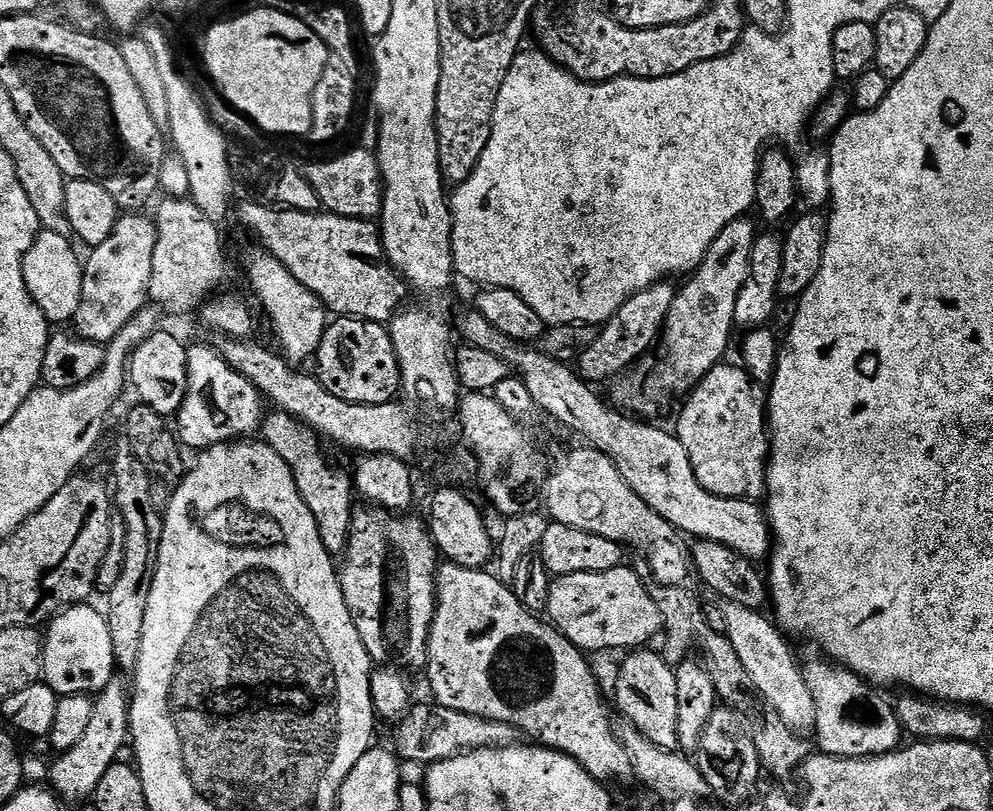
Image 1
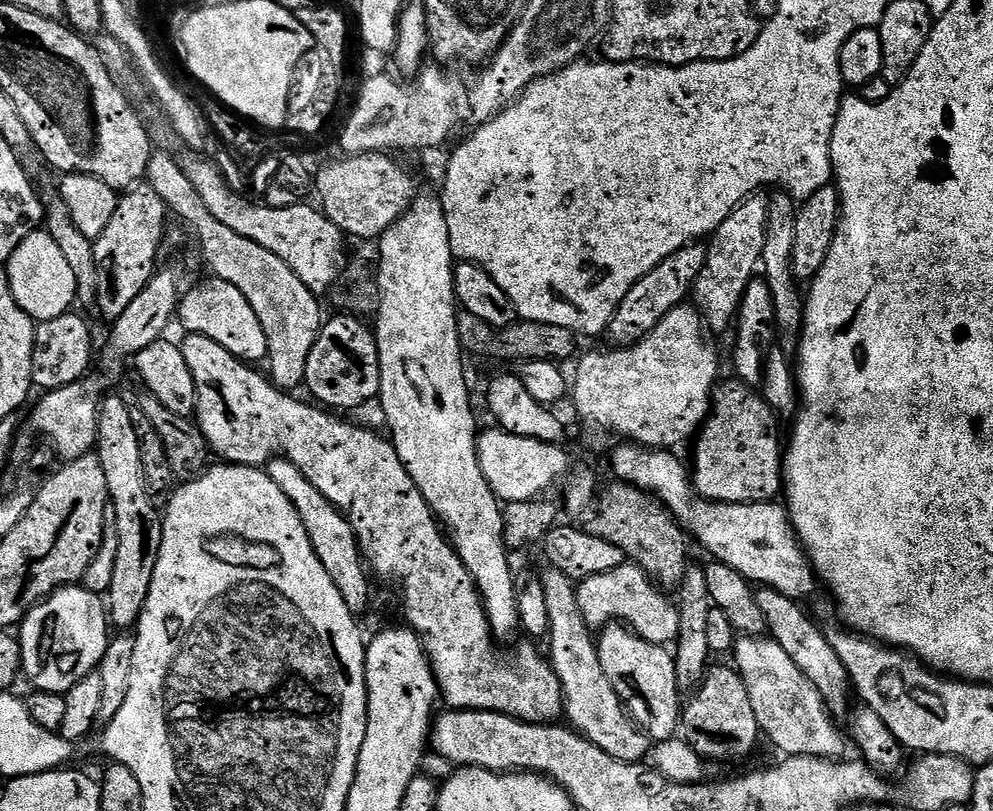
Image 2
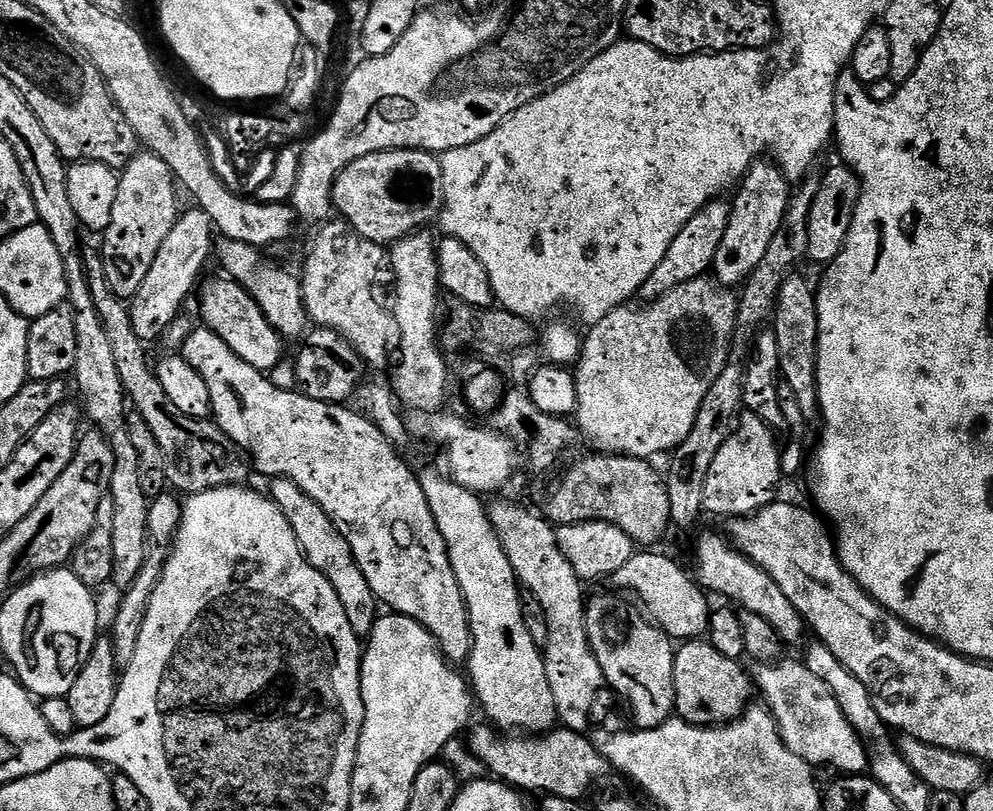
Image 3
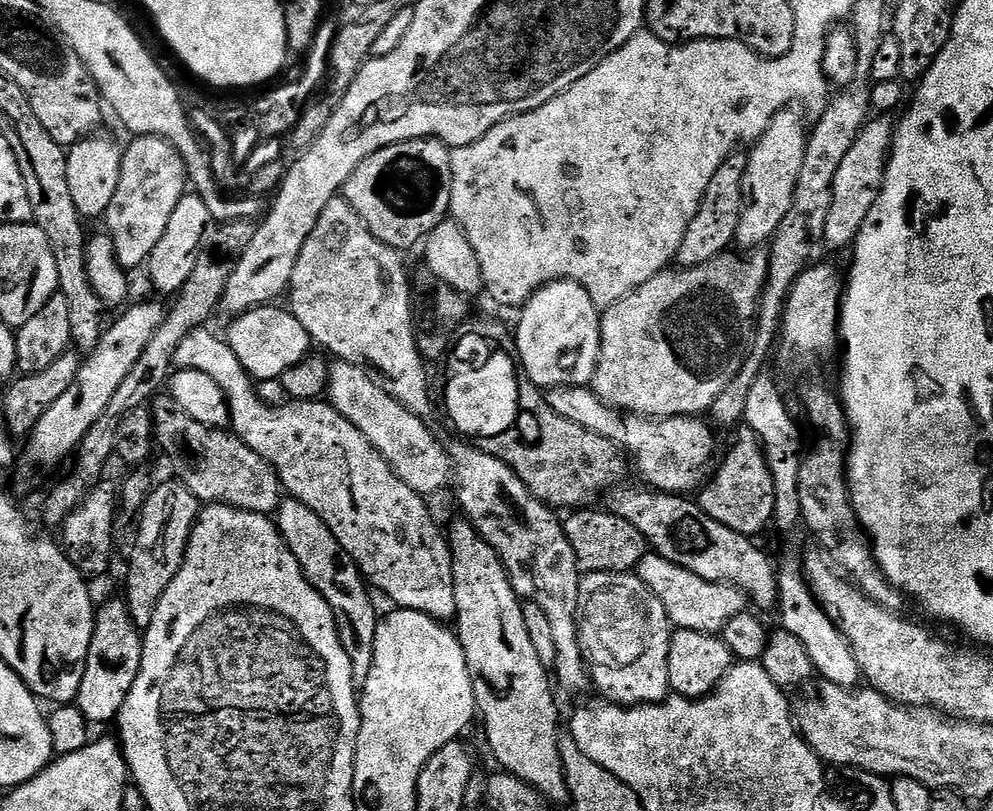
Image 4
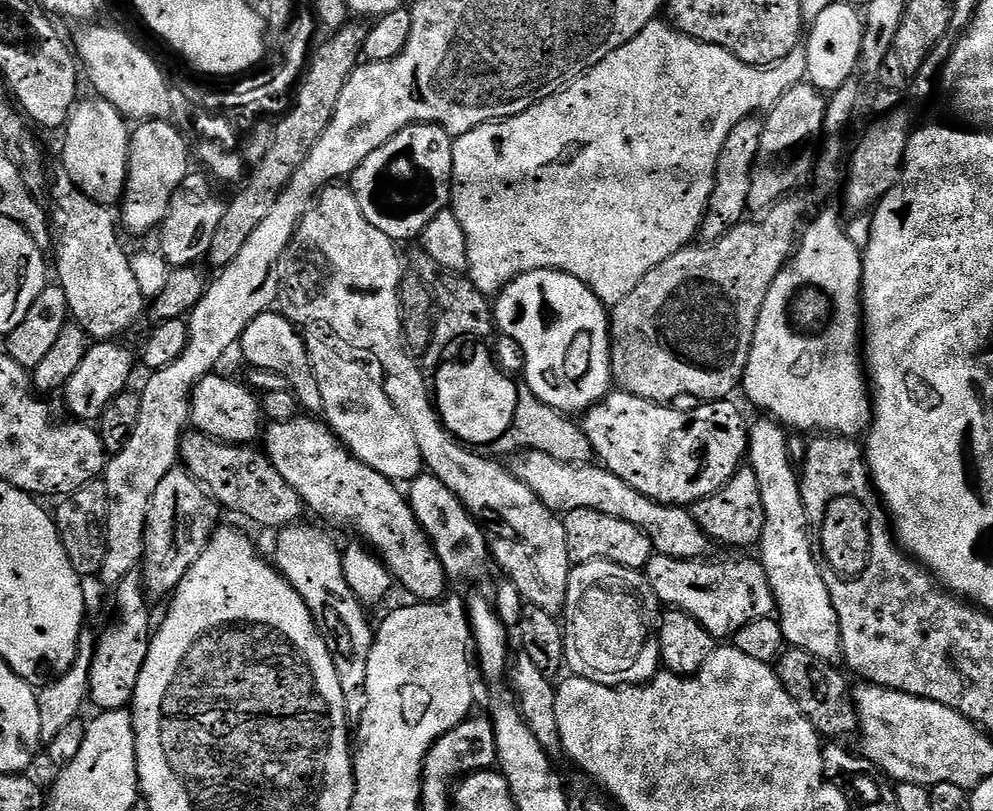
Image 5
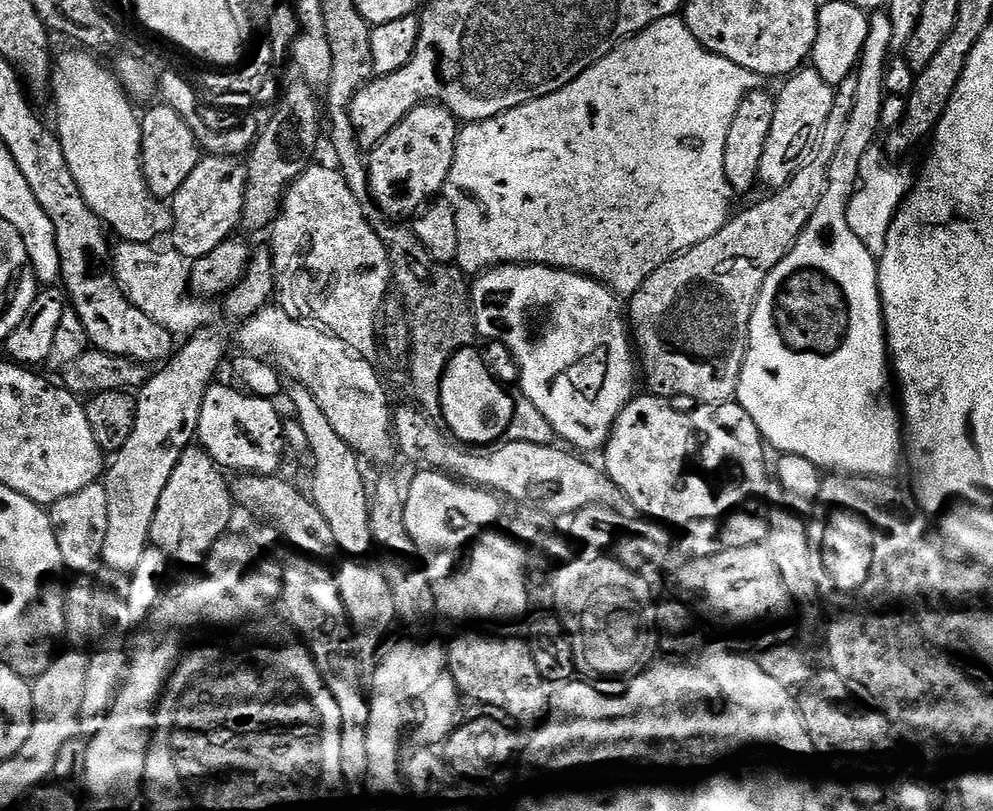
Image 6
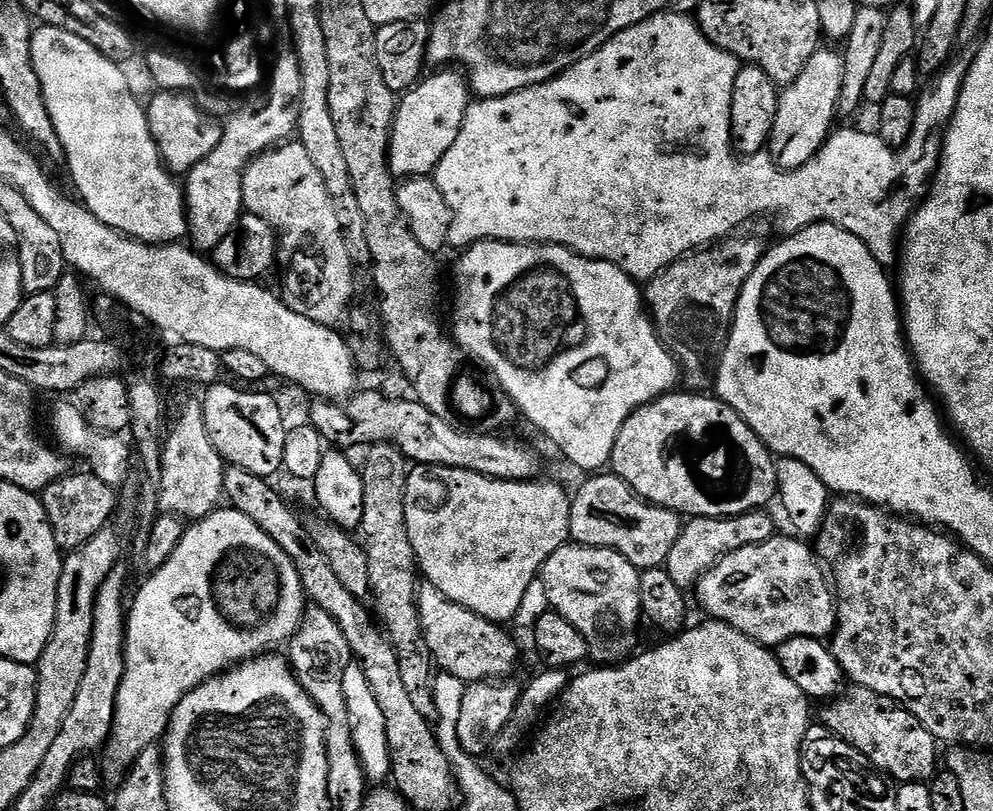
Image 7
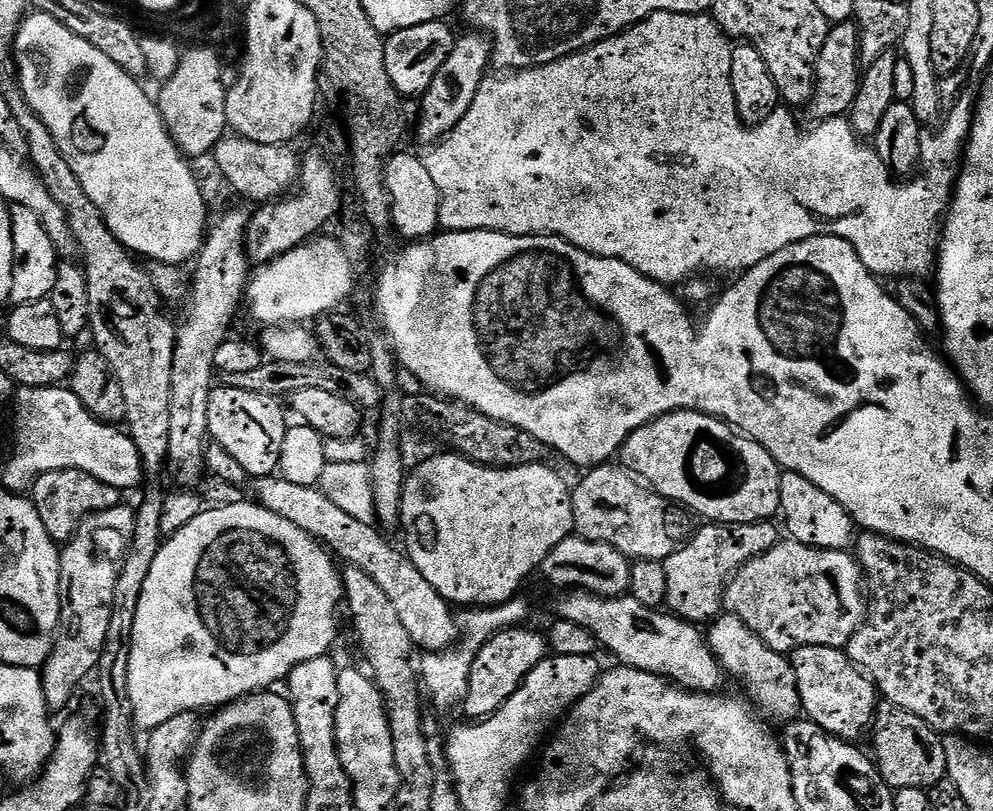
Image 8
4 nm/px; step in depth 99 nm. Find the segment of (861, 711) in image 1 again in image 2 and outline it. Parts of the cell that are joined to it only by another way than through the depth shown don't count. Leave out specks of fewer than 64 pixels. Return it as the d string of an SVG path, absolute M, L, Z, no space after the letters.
M761 587L756 593L756 601L768 623L767 635L771 639L777 640L782 646L782 650L786 650L786 654L790 654L790 658L794 658L794 666L798 666L798 670L802 670L802 674L806 674L806 678L810 678L810 682L814 682L814 686L818 690L818 694L822 694L829 712L833 717L840 718L844 707L846 707L845 712L849 707L850 681L846 666L842 666L842 658L838 658L838 654L834 654L834 646L830 646L827 631L823 627L820 629L800 609L803 607L797 601L786 598L778 590Z

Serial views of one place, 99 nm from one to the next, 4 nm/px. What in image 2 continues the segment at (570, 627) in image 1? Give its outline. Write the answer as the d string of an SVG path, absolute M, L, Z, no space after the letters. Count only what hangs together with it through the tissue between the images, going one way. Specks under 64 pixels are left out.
M625 562L606 574L594 574L579 581L576 590L578 610L582 610L582 618L586 618L589 628L600 630L613 622L623 622L646 642L668 646L680 634L680 609L663 595L667 596L639 566L631 562Z

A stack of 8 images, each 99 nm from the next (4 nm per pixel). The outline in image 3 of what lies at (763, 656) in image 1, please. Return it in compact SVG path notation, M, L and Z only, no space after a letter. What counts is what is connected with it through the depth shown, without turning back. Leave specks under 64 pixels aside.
M781 658L775 664L761 664L754 672L754 688L763 703L776 719L782 742L798 758L819 766L829 764L840 774L864 774L869 771L868 749L860 735L850 726L842 706L838 706L830 686L821 682L799 659Z

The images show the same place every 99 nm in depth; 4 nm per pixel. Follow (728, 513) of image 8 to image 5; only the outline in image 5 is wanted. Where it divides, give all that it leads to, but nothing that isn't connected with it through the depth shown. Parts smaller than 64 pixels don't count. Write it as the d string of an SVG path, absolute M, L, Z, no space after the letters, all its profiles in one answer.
M609 391L582 416L582 427L590 442L595 459L612 472L626 486L634 486L646 498L656 500L665 506L691 506L713 496L745 463L748 454L749 421L744 421L740 408L731 404L731 399L700 402L689 412L683 412L680 406L656 404L646 398L638 398L629 392Z

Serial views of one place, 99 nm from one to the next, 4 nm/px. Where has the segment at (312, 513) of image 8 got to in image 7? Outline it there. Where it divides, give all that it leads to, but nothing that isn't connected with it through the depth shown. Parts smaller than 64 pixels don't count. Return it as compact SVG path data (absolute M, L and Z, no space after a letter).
M421 583L416 597L417 610L421 616L421 626L430 648L430 654L445 673L457 676L465 682L496 682L508 678L520 660L520 652L507 632L495 620L487 620L470 609L447 600L436 587Z

